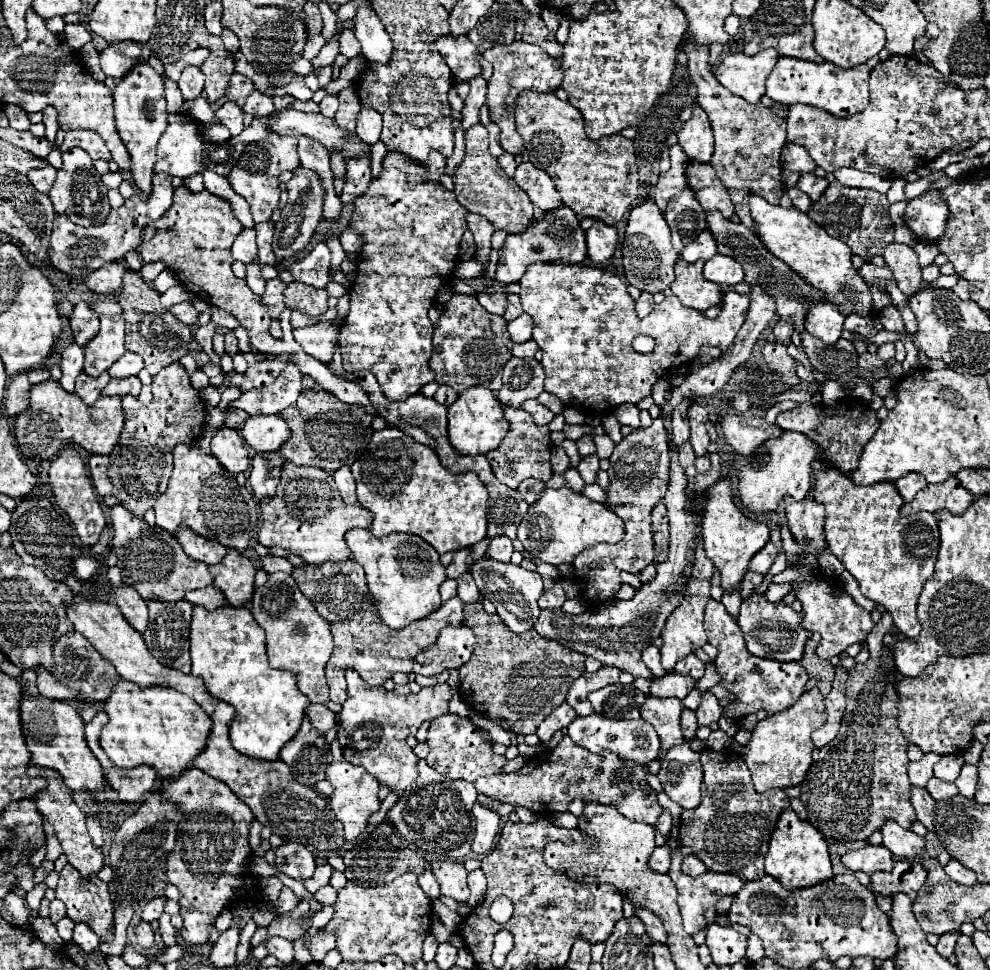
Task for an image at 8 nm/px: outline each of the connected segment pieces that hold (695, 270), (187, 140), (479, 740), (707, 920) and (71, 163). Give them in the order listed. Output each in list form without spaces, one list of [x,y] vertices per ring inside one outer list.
[[[678,258],[674,266],[676,280],[670,286],[684,306],[700,310],[700,312],[720,302],[720,286],[708,282],[702,276],[702,266],[704,266],[702,260],[686,262],[684,258]]]
[[[184,112],[170,114],[168,116],[168,128],[158,142],[156,174],[164,172],[170,176],[186,178],[186,176],[192,176],[192,172],[202,172],[202,170],[198,170],[198,166],[202,164],[202,146],[204,146],[204,140],[198,132],[198,120],[192,118],[190,114],[184,114]]]
[[[452,712],[442,714],[436,720],[432,720],[426,744],[430,746],[430,754],[426,756],[428,766],[432,766],[434,770],[438,770],[442,776],[450,780],[476,782],[480,776],[502,772],[502,768],[508,762],[504,756],[496,756],[492,752],[492,742],[480,734],[480,730],[472,724],[470,718],[458,716]]]
[[[670,836],[668,842],[672,846],[672,866],[668,870],[668,876],[674,880],[676,890],[678,890],[678,906],[680,906],[680,912],[682,912],[684,930],[692,936],[698,930],[706,930],[712,922],[716,922],[716,918],[718,918],[716,902],[722,896],[728,896],[728,894],[734,896],[734,894],[738,894],[738,890],[742,888],[744,882],[738,876],[732,876],[732,874],[716,874],[716,872],[706,872],[706,874],[702,874],[698,878],[684,876],[681,871],[683,856],[680,854],[680,841],[678,840],[678,836]]]
[[[70,148],[68,152],[62,152],[62,168],[58,170],[56,180],[48,192],[54,204],[54,210],[58,214],[66,214],[74,224],[80,224],[80,226],[100,224],[110,214],[110,204],[106,198],[108,190],[104,188],[100,174],[92,166],[94,166],[92,158],[82,148]]]

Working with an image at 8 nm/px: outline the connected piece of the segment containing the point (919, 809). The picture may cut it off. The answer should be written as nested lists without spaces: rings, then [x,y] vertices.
[[[912,786],[912,796],[910,802],[916,810],[918,820],[930,830],[934,832],[934,810],[936,810],[936,800],[926,792],[926,788],[916,788]]]

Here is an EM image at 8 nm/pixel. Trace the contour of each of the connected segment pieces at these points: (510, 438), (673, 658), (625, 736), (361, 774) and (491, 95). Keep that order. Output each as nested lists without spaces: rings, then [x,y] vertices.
[[[504,408],[504,418],[510,420],[510,430],[506,434],[506,438],[502,440],[502,444],[488,452],[486,458],[490,460],[492,472],[496,474],[496,478],[510,486],[510,488],[518,488],[520,482],[528,480],[528,478],[536,478],[542,482],[548,482],[552,476],[552,466],[550,466],[550,430],[548,426],[536,426],[532,416],[522,410],[522,408]]]
[[[690,578],[686,584],[686,594],[682,596],[682,602],[676,606],[676,610],[668,616],[666,626],[662,630],[662,668],[664,670],[672,670],[674,664],[688,656],[690,652],[694,652],[696,648],[702,648],[708,640],[706,640],[706,632],[704,632],[704,624],[702,624],[702,616],[704,616],[704,606],[710,600],[710,580],[698,580],[698,578]]]
[[[590,714],[590,716],[584,716],[584,718],[578,716],[568,726],[566,732],[570,734],[570,738],[578,746],[582,746],[582,748],[586,748],[594,754],[612,752],[612,754],[620,756],[622,760],[632,760],[640,766],[652,762],[660,752],[660,738],[656,736],[656,730],[648,722],[644,722],[642,718],[640,720],[610,720],[610,718],[598,716],[598,714]]]
[[[348,760],[328,764],[326,766],[326,780],[334,786],[334,794],[328,798],[328,806],[336,814],[336,818],[344,824],[344,838],[354,840],[366,828],[368,816],[380,808],[380,800],[376,796],[378,782],[362,766],[356,766]]]
[[[522,40],[512,42],[512,44],[498,44],[498,46],[492,46],[490,50],[486,50],[484,58],[494,66],[494,74],[488,80],[488,100],[486,100],[494,122],[498,122],[502,116],[512,118],[514,100],[522,90],[530,88],[536,92],[554,92],[562,84],[560,62],[556,58],[550,58],[536,44],[526,44]]]

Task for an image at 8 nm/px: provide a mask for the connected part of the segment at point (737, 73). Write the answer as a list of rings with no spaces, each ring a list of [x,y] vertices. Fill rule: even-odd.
[[[768,48],[754,56],[748,56],[744,52],[728,54],[716,66],[714,76],[732,94],[742,96],[750,104],[756,104],[760,102],[760,96],[766,92],[766,78],[776,66],[776,60],[776,48]]]

